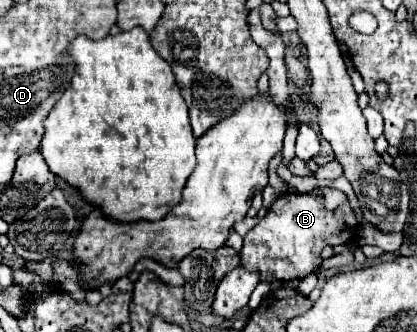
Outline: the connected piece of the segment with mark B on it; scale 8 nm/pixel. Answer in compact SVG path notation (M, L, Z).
M285 193L281 195L271 209L267 211L267 215L261 219L261 223L257 223L247 235L245 235L245 243L241 249L241 265L245 269L251 271L259 271L259 277L263 283L271 283L275 279L279 281L291 281L291 279L303 279L311 273L315 273L321 265L321 251L325 245L345 245L351 243L355 239L359 221L355 217L355 211L351 209L349 201L341 207L337 207L335 211L325 209L321 197L317 193L311 195L295 195L295 193Z

